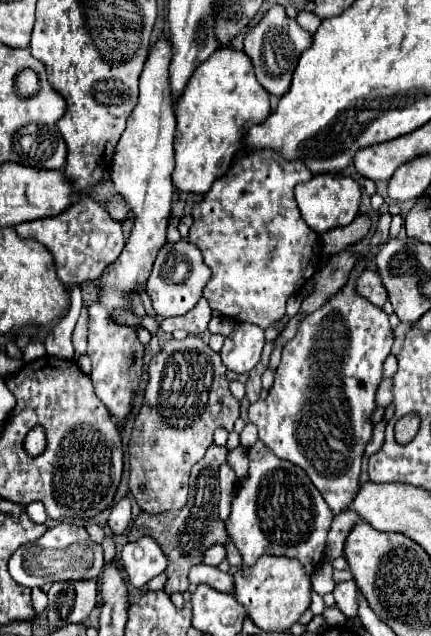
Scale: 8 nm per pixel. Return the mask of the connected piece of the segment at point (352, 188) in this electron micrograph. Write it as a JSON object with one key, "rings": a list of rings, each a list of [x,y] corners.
{"rings":[[[316,174],[312,180],[296,186],[296,202],[300,206],[302,218],[318,234],[336,226],[348,226],[348,222],[352,222],[358,214],[360,196],[360,184],[354,178],[340,174]]]}

